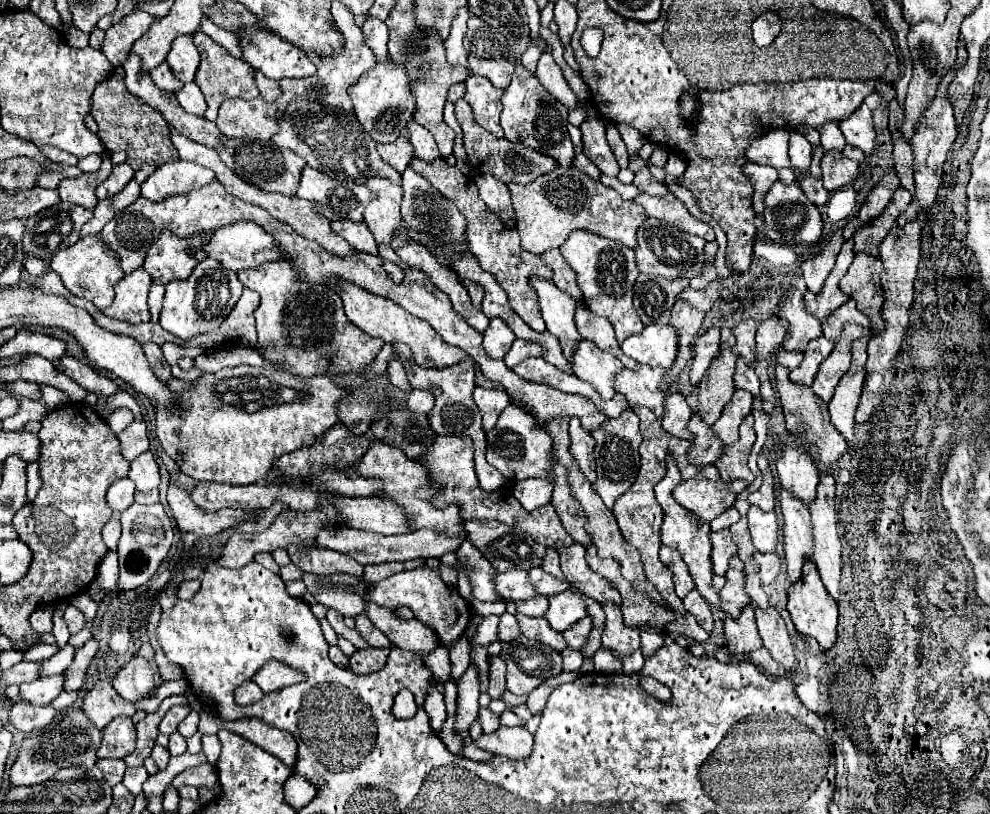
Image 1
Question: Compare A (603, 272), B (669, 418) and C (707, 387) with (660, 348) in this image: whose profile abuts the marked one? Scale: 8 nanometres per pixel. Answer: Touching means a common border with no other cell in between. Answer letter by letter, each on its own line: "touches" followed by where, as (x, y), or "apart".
A: touches (633, 335)
B: apart
C: apart

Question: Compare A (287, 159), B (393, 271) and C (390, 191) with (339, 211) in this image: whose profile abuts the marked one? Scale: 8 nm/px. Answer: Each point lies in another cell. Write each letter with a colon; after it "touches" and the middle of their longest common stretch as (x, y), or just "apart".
A: touches (300, 178)
B: apart
C: touches (368, 202)

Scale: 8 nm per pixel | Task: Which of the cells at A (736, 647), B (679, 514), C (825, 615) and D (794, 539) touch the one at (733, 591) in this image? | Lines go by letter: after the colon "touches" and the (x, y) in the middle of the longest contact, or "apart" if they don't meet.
A: touches (739, 613)
B: touches (719, 600)
C: apart
D: apart

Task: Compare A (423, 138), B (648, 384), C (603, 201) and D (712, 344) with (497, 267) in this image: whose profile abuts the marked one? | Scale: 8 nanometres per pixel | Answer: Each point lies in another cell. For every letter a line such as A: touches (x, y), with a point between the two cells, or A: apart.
A: touches (426, 161)
B: apart
C: touches (520, 244)
D: apart

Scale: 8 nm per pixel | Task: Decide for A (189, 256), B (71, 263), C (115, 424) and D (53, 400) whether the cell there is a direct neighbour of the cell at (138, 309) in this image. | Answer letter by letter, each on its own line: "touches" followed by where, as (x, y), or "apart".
A: touches (148, 273)
B: touches (114, 290)
C: apart
D: apart

